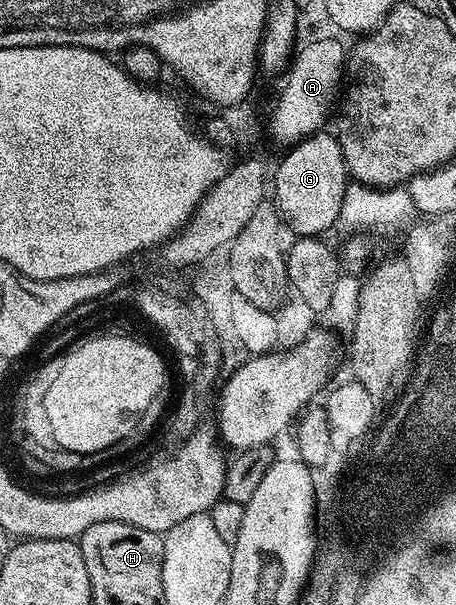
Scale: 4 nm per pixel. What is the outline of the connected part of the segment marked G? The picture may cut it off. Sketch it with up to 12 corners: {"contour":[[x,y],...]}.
{"contour":[[316,133],[273,171],[282,222],[322,236],[339,222],[349,172]]}

